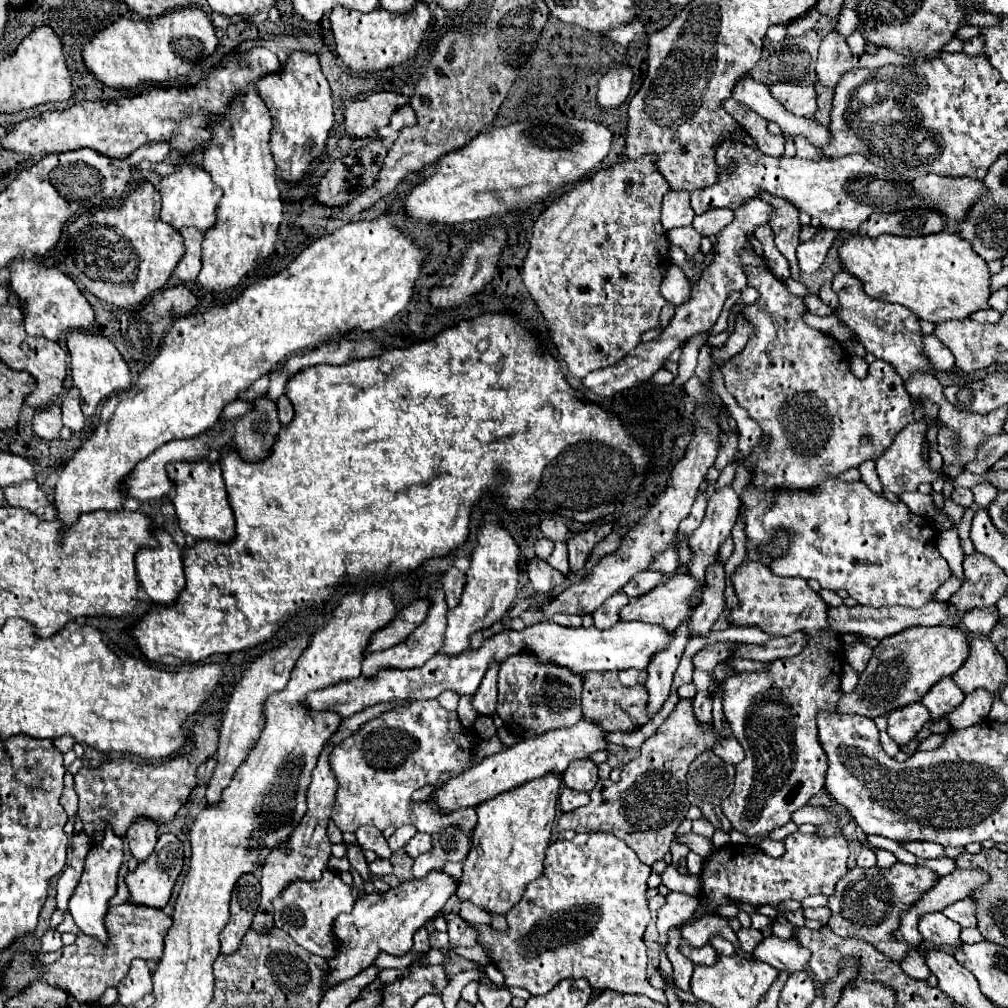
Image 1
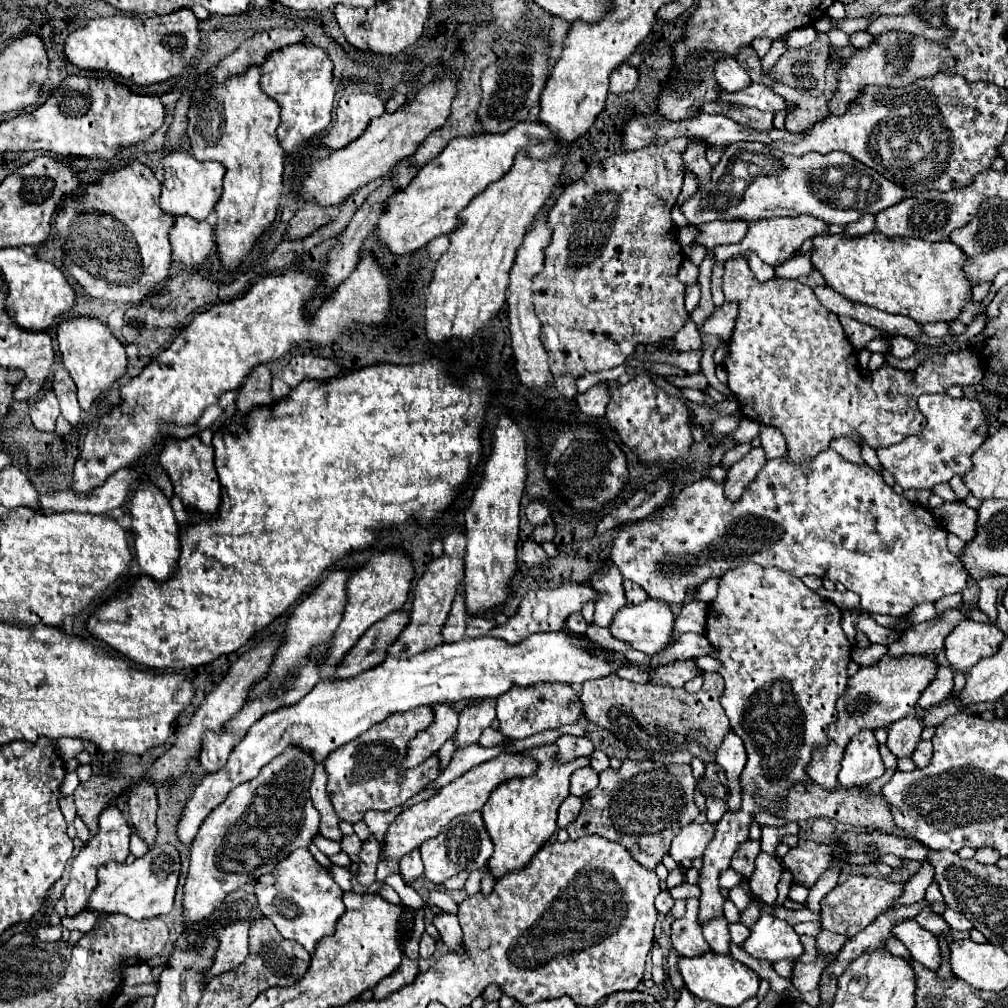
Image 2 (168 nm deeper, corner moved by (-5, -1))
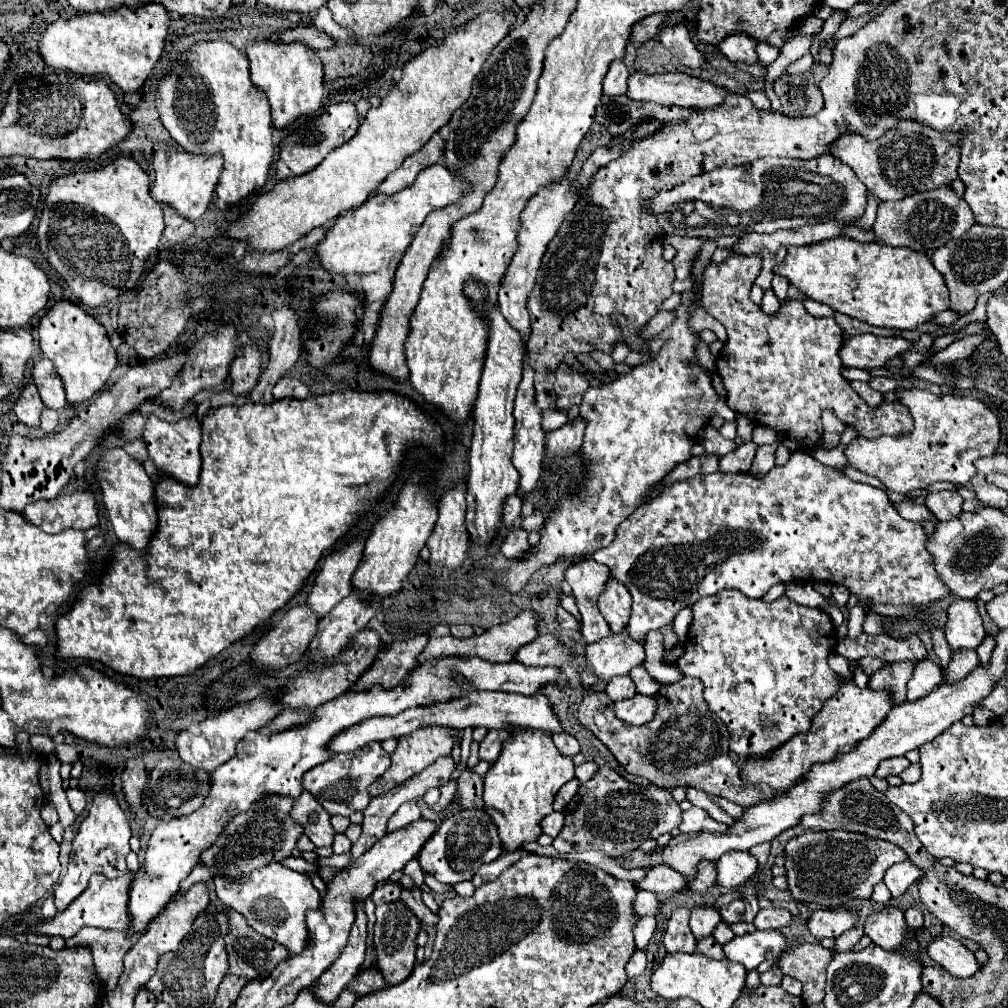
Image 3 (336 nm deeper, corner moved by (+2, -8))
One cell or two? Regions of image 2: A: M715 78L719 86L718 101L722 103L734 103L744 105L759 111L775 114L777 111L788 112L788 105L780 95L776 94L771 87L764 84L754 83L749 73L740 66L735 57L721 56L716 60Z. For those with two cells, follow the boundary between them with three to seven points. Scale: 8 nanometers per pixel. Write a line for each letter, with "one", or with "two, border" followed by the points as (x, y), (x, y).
A: two, border (753, 82), (737, 91), (719, 88)

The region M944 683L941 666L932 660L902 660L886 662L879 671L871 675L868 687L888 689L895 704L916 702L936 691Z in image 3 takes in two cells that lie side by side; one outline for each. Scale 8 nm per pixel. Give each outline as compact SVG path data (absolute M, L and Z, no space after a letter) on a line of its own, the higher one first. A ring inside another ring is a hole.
M924 658L915 665L913 677L907 682L906 701L916 702L936 691L944 683L941 666L932 660Z
M902 660L893 663L886 662L879 671L871 675L868 687L873 689L888 689L893 694L895 704L906 702L907 682L913 677L915 665L920 660Z

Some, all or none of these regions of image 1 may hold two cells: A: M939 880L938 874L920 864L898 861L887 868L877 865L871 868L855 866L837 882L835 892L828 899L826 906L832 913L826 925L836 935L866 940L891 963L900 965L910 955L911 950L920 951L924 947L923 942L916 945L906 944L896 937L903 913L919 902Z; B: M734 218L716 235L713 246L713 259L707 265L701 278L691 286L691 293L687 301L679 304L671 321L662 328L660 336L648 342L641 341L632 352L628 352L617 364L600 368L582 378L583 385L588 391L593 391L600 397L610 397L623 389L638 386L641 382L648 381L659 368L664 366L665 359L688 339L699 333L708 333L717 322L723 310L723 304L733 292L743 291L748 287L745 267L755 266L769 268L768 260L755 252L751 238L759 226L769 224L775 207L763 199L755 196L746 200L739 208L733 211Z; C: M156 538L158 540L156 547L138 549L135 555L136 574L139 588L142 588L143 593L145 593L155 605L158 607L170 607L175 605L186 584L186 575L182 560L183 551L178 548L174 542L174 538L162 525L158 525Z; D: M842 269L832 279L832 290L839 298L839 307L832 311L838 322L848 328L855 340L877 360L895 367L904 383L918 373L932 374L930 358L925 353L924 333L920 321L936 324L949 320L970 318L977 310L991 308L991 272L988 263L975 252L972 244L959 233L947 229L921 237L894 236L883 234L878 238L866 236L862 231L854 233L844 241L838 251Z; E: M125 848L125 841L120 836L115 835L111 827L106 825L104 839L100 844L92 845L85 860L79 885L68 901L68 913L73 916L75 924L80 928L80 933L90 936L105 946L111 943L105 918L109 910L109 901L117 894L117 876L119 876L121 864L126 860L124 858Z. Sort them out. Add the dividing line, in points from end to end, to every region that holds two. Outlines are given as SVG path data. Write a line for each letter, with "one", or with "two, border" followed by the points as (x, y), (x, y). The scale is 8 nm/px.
A: one
B: one
C: one
D: two, border (842, 269), (855, 276), (872, 298), (901, 304), (920, 320)
E: one

